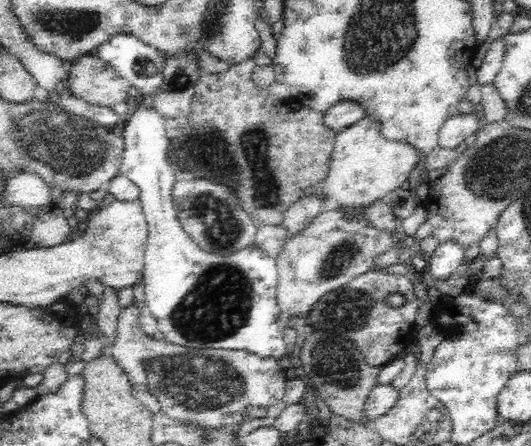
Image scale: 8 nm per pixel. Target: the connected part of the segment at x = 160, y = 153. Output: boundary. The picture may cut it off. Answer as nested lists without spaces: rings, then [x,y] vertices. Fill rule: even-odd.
[[[117,34],[117,36],[99,45],[93,52],[105,64],[112,66],[121,78],[141,90],[146,96],[144,104],[123,125],[120,135],[125,140],[125,152],[119,174],[133,181],[139,189],[139,201],[143,203],[143,213],[149,225],[149,236],[144,252],[143,286],[145,286],[145,311],[149,312],[158,325],[158,336],[173,345],[192,349],[244,350],[262,358],[277,360],[287,354],[284,341],[289,318],[279,313],[276,302],[278,267],[276,258],[265,254],[257,246],[249,245],[239,252],[229,255],[209,254],[201,250],[185,234],[180,225],[174,202],[171,198],[172,186],[177,180],[177,170],[167,160],[170,138],[166,135],[165,119],[153,106],[153,96],[162,83],[164,52],[146,46],[138,38]]]

